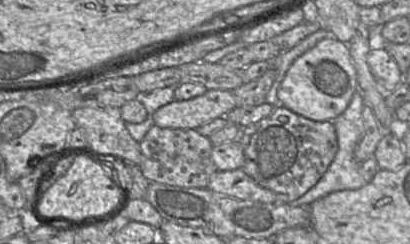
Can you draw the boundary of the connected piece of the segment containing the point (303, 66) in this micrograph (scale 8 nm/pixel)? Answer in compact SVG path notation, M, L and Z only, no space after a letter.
M323 39L299 56L287 70L277 92L283 107L313 121L331 121L348 107L357 91L356 70L345 44Z

